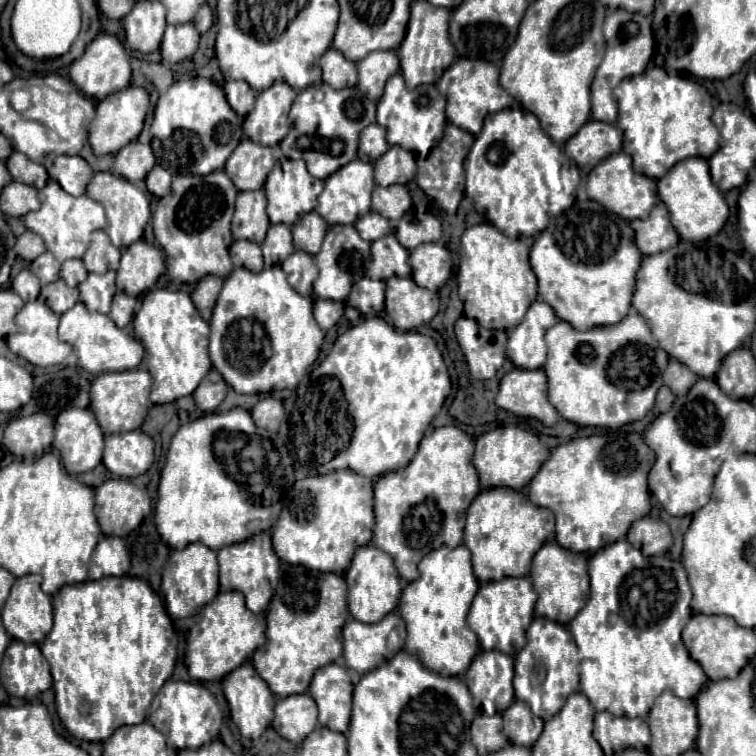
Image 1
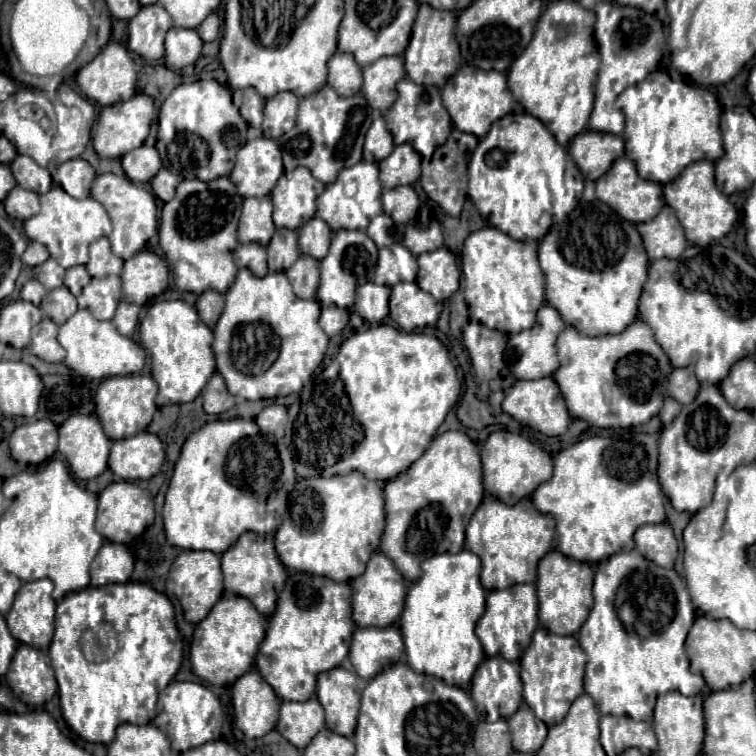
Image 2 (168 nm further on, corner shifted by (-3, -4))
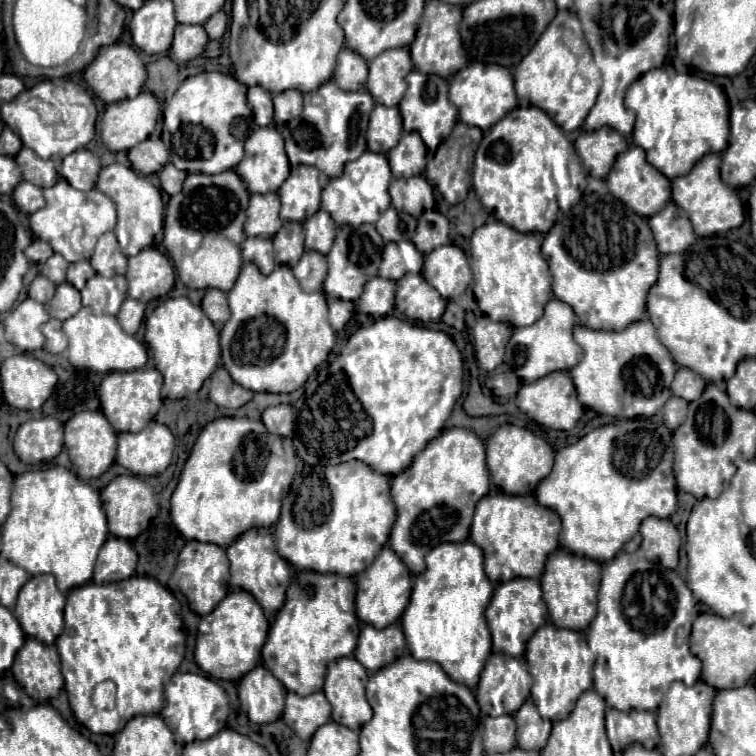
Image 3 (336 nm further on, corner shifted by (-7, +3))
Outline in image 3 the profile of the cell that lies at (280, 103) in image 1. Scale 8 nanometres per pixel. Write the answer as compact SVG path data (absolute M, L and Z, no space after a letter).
M285 90L273 96L273 104L275 104L275 124L285 124L301 114L303 94L299 90Z

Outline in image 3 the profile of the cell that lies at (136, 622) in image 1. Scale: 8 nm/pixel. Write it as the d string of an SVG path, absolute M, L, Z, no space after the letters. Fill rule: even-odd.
M131 576L111 584L89 582L69 592L65 606L65 632L57 638L57 652L69 704L83 726L95 734L115 734L133 716L161 712L165 702L163 686L171 680L185 654L185 634L179 612L181 606L177 598L151 576ZM103 680L113 680L117 684L117 706L113 710L97 710L91 704L93 688Z

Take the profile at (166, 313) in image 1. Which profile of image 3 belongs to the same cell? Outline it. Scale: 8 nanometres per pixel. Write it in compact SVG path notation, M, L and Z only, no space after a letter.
M167 298L145 320L144 342L163 374L163 398L185 398L199 392L203 382L219 366L219 332L207 320L201 306L191 304L189 298Z

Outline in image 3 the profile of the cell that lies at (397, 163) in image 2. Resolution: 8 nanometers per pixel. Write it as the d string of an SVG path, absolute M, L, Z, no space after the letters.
M417 132L403 134L399 144L387 154L393 178L407 178L425 170L427 146Z

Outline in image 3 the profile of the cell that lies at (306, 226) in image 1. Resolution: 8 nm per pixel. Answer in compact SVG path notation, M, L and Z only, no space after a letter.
M325 210L315 212L315 216L303 222L303 230L305 230L305 248L307 250L315 250L321 254L327 254L331 250L337 226L331 220L329 212Z

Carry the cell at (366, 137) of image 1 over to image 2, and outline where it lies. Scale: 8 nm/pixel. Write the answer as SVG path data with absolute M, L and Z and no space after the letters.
M381 115L375 117L373 125L367 131L365 147L363 147L363 159L369 163L383 161L393 151L393 137L385 127L385 119Z

